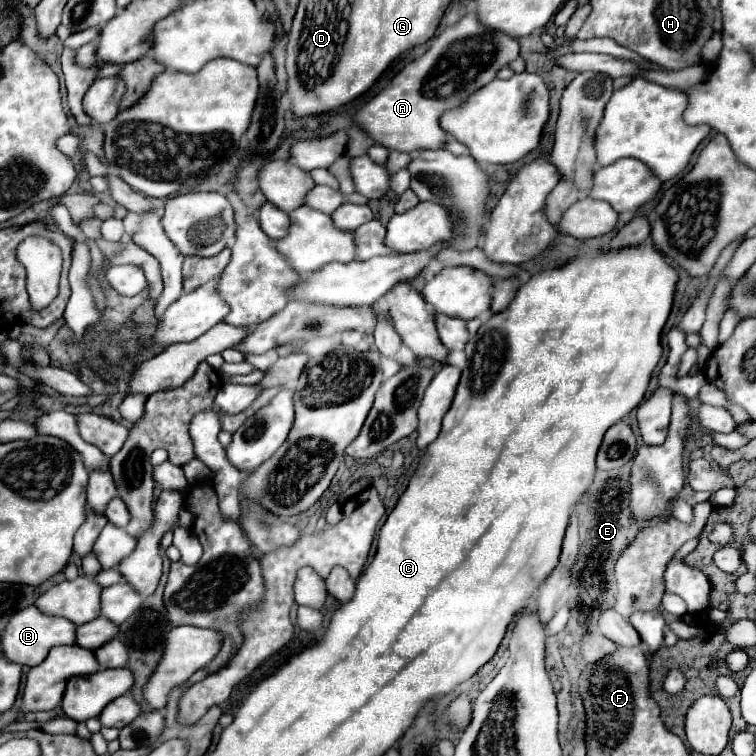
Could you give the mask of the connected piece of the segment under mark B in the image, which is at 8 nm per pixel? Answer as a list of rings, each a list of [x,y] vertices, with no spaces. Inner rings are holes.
[[[31,605],[27,609],[19,611],[17,615],[13,615],[13,619],[9,621],[9,625],[1,633],[1,651],[9,659],[13,659],[13,663],[35,667],[35,665],[39,665],[47,657],[47,653],[49,653],[51,647],[73,645],[75,643],[75,629],[77,629],[77,625],[71,623],[69,619],[45,615],[35,605]]]

